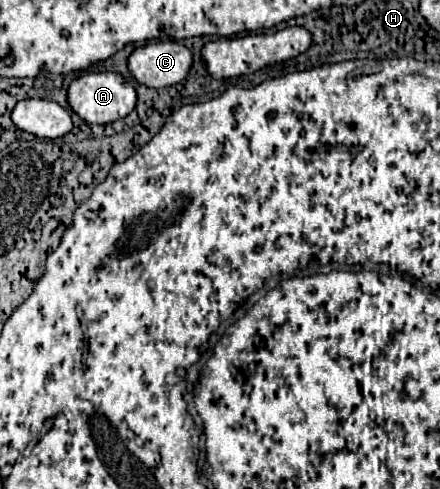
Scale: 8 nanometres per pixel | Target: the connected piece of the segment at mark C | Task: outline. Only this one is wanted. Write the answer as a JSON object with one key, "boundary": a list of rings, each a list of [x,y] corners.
{"boundary":[[[148,42],[128,56],[130,74],[144,86],[166,88],[186,78],[192,66],[192,52],[174,42]]]}

